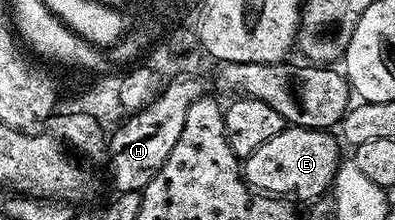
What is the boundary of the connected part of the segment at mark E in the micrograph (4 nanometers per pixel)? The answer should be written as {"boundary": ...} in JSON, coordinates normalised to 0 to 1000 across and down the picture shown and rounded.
{"boundary":[[[722,573],[719,595],[704,605],[704,623],[684,623],[684,641],[653,659],[653,677],[643,677],[643,695],[633,695],[633,714],[615,727],[618,823],[651,873],[691,895],[797,914],[838,855],[841,814],[866,727],[858,664],[863,655],[838,591]]]}

